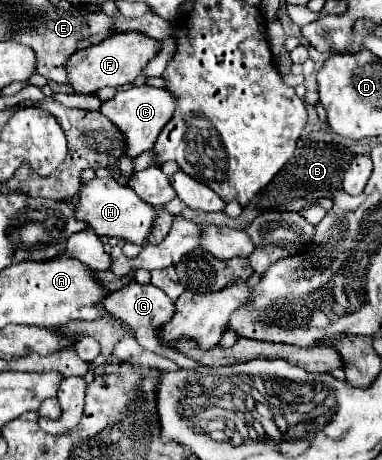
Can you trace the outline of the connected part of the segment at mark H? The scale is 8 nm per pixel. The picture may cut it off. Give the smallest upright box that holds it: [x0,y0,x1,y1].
[69,178,155,244]

